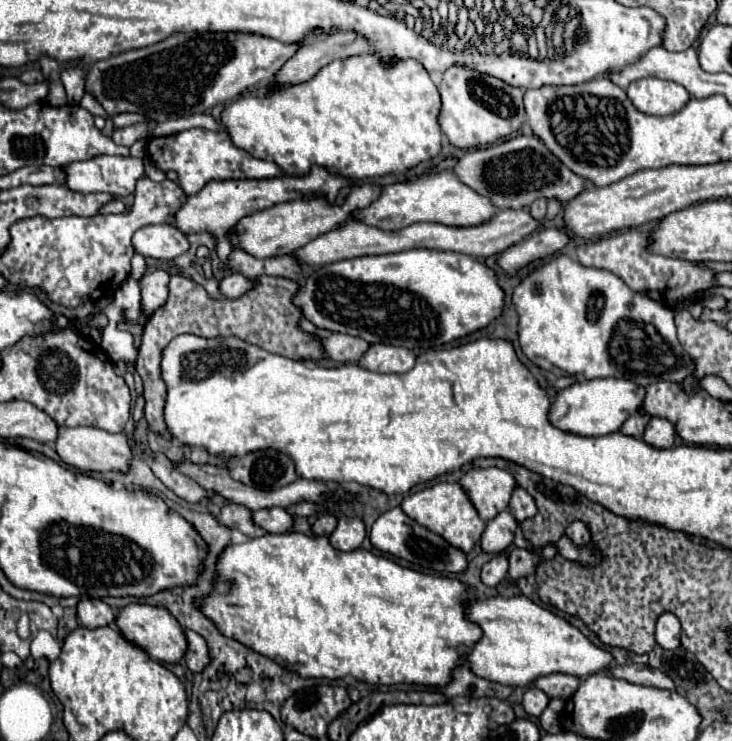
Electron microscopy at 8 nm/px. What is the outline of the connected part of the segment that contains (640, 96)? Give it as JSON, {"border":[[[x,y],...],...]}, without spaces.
{"border":[[[641,78],[633,82],[627,88],[627,96],[639,112],[655,116],[677,114],[691,98],[681,84],[659,78]]]}

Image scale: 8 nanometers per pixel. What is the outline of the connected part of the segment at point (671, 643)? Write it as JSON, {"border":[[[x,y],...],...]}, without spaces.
{"border":[[[665,612],[657,620],[655,628],[655,640],[663,650],[675,650],[679,648],[679,636],[681,636],[681,624],[675,614]]]}

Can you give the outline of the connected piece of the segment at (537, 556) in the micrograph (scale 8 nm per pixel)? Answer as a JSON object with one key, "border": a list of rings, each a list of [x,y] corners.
{"border":[[[543,546],[541,550],[527,550],[527,548],[515,548],[509,554],[509,578],[517,580],[523,578],[539,566],[539,562],[551,560],[557,554],[555,546]]]}

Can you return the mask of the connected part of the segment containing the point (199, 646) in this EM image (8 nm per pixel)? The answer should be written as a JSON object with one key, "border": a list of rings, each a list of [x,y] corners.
{"border":[[[187,630],[185,636],[187,636],[187,650],[185,650],[183,662],[185,662],[185,666],[191,672],[201,672],[207,666],[207,662],[209,662],[207,644],[205,644],[205,640],[197,632]]]}

